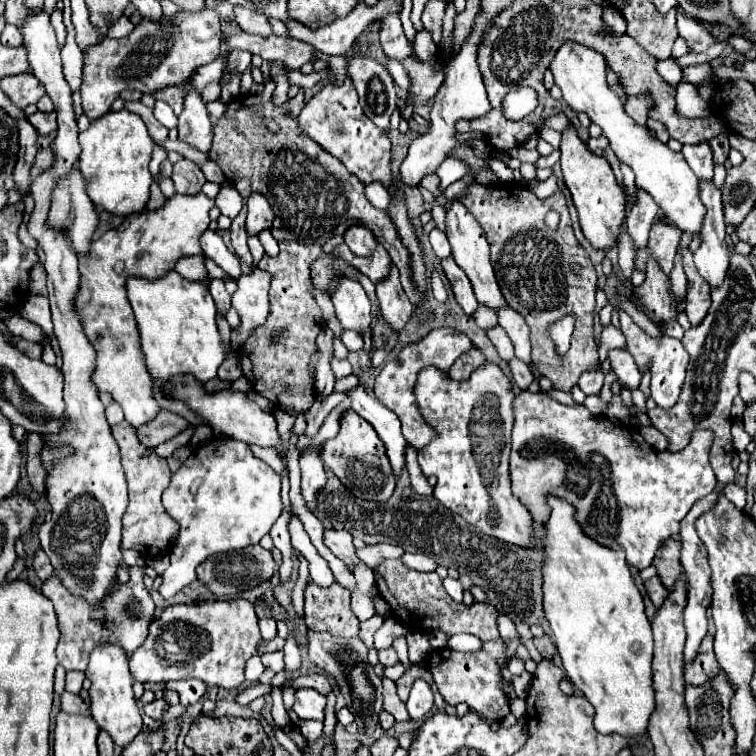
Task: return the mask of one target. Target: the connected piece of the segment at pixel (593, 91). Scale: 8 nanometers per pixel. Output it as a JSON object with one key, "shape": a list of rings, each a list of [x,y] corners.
{"shape":[[[565,42],[551,62],[551,72],[555,76],[555,84],[563,92],[563,100],[575,112],[585,112],[593,124],[601,126],[603,136],[609,140],[609,146],[619,162],[631,166],[635,172],[635,184],[657,202],[657,206],[673,224],[685,232],[697,234],[705,216],[705,206],[699,202],[697,176],[685,162],[683,154],[673,152],[667,144],[651,136],[649,128],[637,126],[637,122],[633,122],[633,118],[625,112],[623,102],[605,80],[605,58],[591,48],[575,42]]]}

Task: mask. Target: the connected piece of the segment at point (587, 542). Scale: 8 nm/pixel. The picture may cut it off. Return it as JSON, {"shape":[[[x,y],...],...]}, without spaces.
{"shape":[[[549,496],[551,518],[543,526],[545,530],[545,566],[543,566],[543,610],[555,634],[557,650],[563,660],[567,678],[583,692],[583,696],[595,708],[595,730],[601,734],[621,734],[643,742],[647,738],[649,716],[655,710],[653,690],[653,634],[651,622],[645,616],[645,604],[639,588],[635,586],[625,554],[621,550],[609,550],[587,538],[573,514],[575,508],[569,502]]]}

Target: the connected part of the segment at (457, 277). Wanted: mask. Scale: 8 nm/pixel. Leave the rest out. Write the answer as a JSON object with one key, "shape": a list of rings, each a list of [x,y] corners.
{"shape":[[[453,258],[441,260],[441,266],[443,266],[443,270],[445,270],[445,274],[447,274],[449,282],[451,282],[451,288],[455,292],[457,302],[463,306],[463,310],[467,312],[467,316],[473,316],[477,312],[479,302],[477,302],[477,298],[473,294],[469,278],[465,276],[465,272],[457,266],[457,262]]]}

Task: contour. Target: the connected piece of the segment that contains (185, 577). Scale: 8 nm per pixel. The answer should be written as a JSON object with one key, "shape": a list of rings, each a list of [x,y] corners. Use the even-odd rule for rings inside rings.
{"shape":[[[215,436],[205,444],[201,444],[197,450],[193,450],[193,454],[171,476],[171,482],[163,492],[163,506],[181,526],[177,546],[171,550],[171,564],[163,572],[163,582],[157,590],[163,598],[171,598],[181,588],[197,580],[195,568],[199,566],[199,562],[217,552],[243,550],[249,544],[257,544],[271,530],[271,526],[275,524],[275,520],[281,516],[283,510],[281,478],[275,474],[275,470],[269,464],[255,458],[245,442],[225,440]]]}

